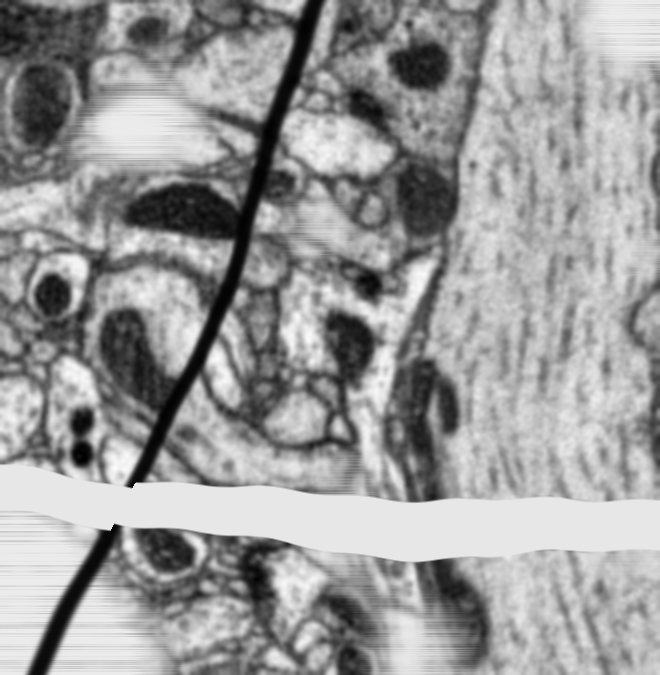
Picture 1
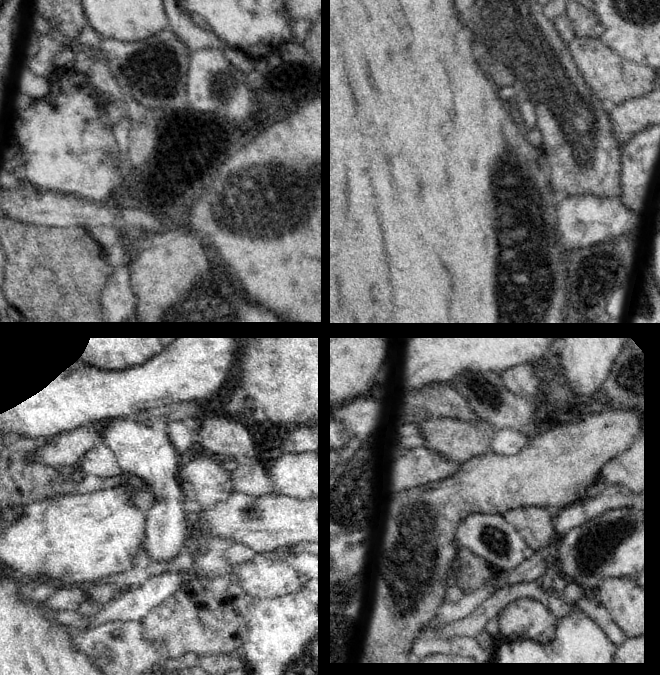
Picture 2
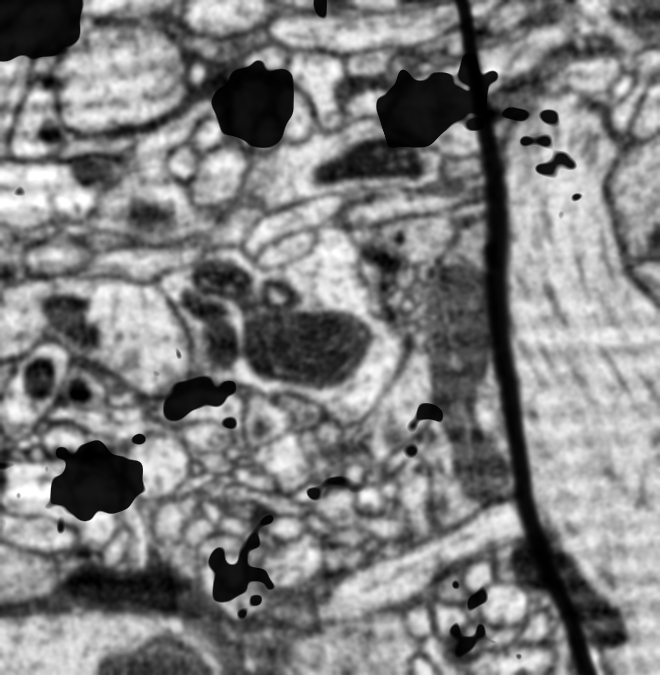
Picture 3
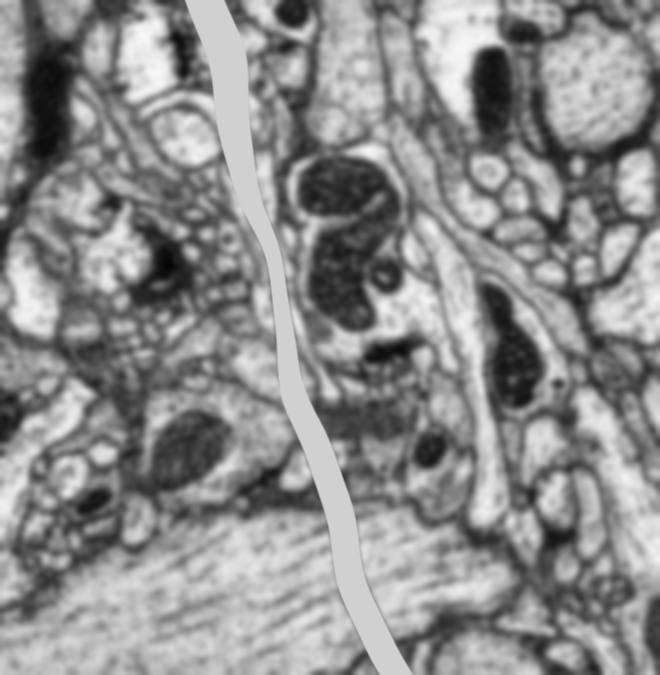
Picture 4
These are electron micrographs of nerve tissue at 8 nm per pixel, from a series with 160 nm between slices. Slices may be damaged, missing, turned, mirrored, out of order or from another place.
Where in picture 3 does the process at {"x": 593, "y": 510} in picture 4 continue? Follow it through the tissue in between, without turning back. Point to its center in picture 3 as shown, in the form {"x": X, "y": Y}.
{"x": 598, "y": 72}

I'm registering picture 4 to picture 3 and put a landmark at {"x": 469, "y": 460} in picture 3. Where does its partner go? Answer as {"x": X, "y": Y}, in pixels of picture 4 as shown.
{"x": 215, "y": 423}

